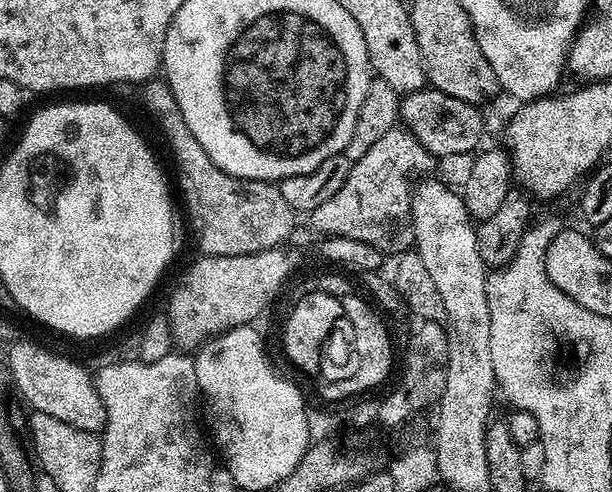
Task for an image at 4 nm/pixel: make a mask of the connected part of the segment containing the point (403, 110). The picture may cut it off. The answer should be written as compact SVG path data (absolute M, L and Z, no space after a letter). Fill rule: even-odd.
M433 87L405 94L398 103L401 124L416 135L416 139L420 139L422 146L435 159L458 157L461 153L473 154L483 144L482 111L479 106L452 95L444 95L444 91Z

